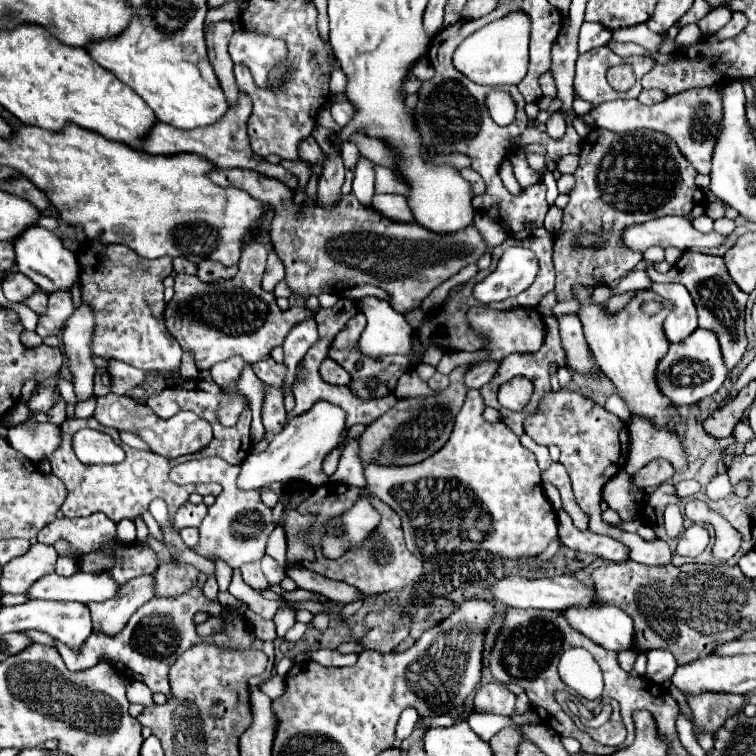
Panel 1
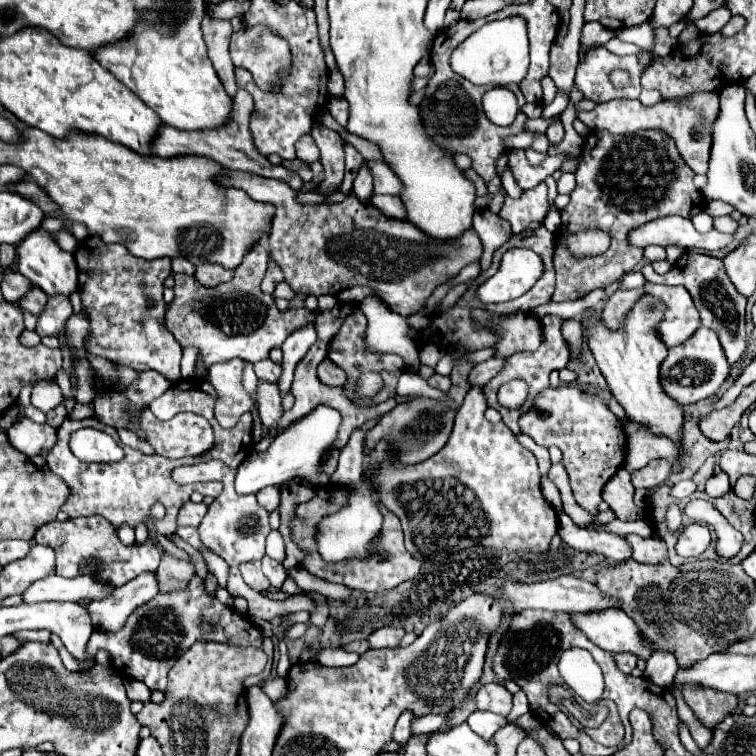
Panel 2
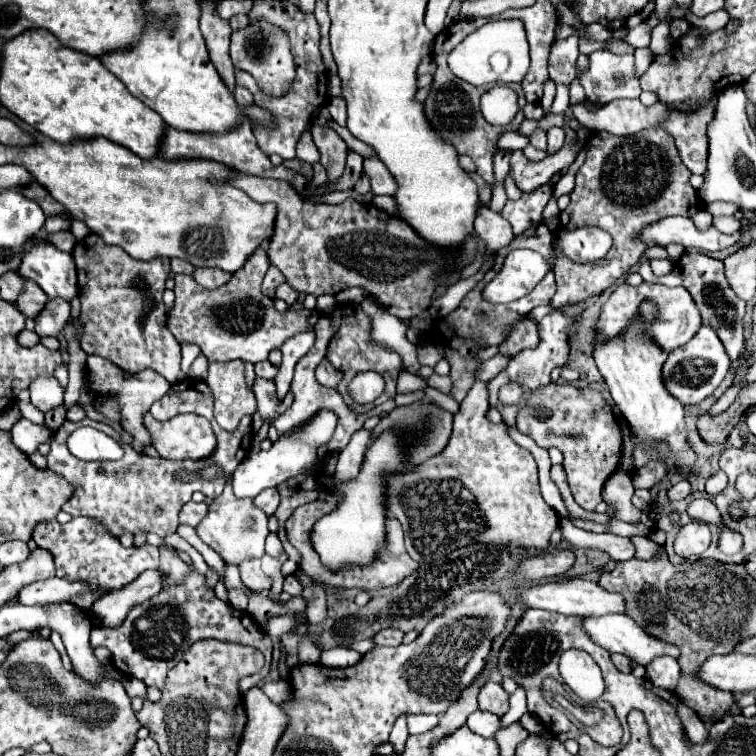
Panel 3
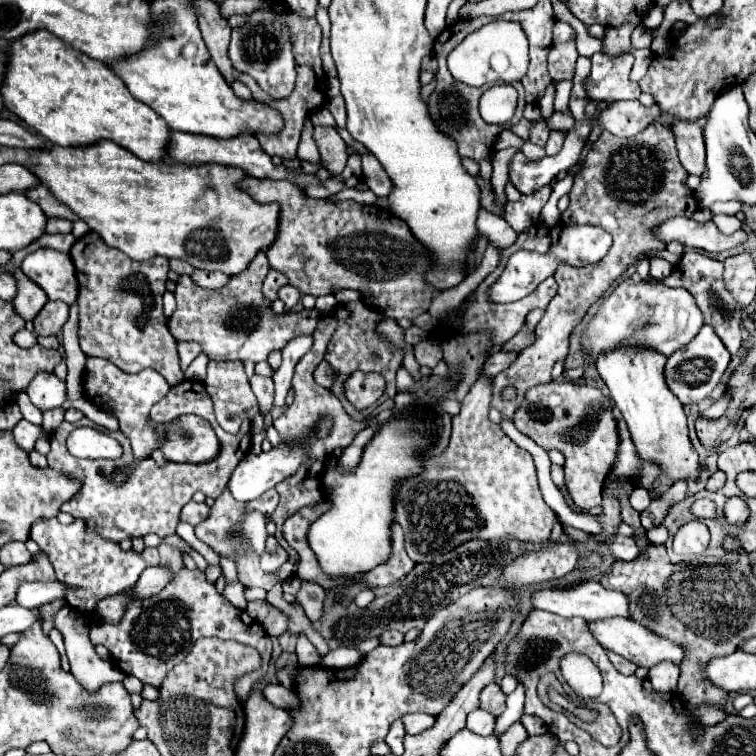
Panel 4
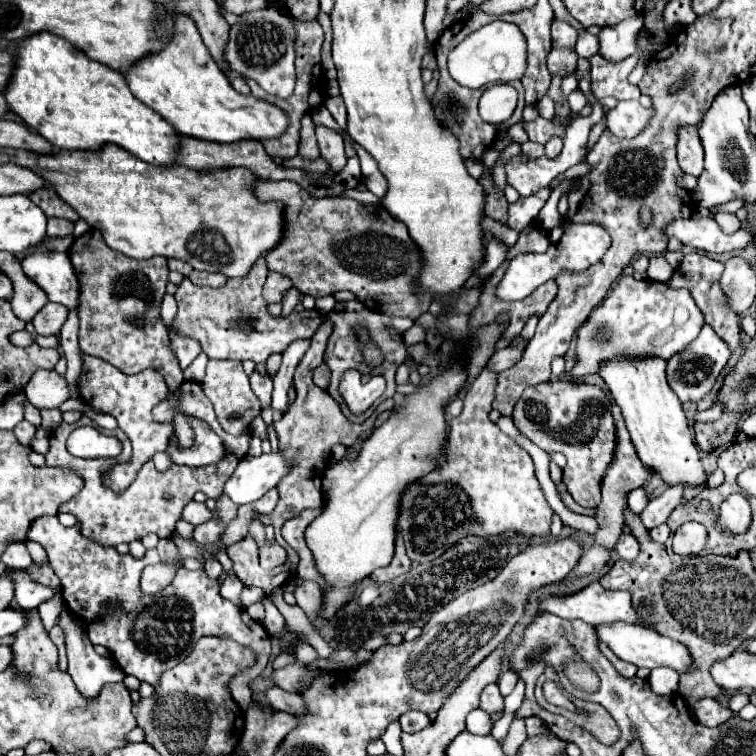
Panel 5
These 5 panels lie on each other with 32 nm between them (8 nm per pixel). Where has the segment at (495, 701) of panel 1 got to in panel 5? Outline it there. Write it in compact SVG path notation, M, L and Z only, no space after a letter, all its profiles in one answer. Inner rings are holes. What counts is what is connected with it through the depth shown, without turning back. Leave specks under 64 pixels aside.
M488 684L488 686L482 690L480 708L489 714L502 712L504 710L504 696L500 694L498 684Z

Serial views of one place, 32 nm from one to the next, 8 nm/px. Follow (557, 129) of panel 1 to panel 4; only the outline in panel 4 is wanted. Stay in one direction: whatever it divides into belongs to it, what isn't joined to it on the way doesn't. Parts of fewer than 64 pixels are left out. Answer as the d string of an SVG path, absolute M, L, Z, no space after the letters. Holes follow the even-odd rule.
M552 130L552 132L550 132L550 138L548 138L548 142L546 142L546 154L548 154L548 156L558 154L560 148L562 148L562 144L564 144L564 132L562 132L562 130Z

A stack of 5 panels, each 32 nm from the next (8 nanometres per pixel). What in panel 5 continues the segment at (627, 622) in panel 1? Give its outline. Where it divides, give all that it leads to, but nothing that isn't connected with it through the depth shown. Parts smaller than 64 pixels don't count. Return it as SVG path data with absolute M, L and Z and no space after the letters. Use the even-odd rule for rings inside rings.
M600 624L600 628L594 628L600 642L604 642L618 658L628 660L636 664L638 668L656 668L656 666L672 666L680 674L690 664L688 648L680 642L674 642L666 636L660 636L658 632L650 628L640 628L640 624Z

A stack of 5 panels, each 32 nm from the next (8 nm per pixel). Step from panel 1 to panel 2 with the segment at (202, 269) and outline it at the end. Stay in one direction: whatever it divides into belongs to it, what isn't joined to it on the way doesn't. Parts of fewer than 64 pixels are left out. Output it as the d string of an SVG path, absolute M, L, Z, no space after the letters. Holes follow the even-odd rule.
M200 264L196 270L196 280L206 286L218 286L220 282L228 282L234 276L234 270L220 268L220 264Z

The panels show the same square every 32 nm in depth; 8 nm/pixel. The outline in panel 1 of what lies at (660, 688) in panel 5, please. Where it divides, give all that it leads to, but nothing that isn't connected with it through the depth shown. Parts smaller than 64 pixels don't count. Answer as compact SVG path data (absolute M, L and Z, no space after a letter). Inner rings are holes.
M650 650L648 652L648 668L646 668L646 678L660 684L666 678L672 678L676 670L676 660L668 650Z

